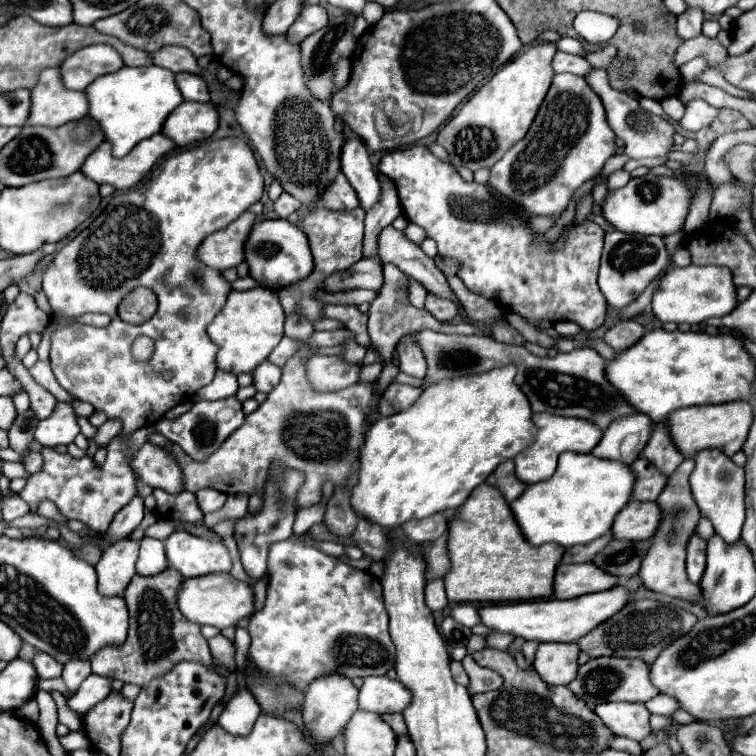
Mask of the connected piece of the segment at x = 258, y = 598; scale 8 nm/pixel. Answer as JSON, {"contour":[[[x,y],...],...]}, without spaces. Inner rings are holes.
{"contour":[[[262,577],[254,586],[254,605],[256,611],[260,611],[266,600],[266,590],[267,590],[267,582],[265,581],[265,577]]]}

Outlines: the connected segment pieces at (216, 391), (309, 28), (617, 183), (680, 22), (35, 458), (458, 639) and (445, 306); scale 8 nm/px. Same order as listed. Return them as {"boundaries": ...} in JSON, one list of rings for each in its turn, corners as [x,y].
{"boundaries":[[[[218,370],[214,380],[204,386],[196,398],[198,400],[220,400],[220,398],[230,398],[234,396],[238,390],[238,382],[236,382],[236,376],[230,374],[230,372],[224,372],[224,370]]],[[[306,6],[286,34],[292,42],[302,42],[306,36],[318,32],[326,24],[328,24],[328,14],[322,6]]],[[[623,168],[612,173],[607,180],[607,188],[608,191],[613,192],[623,186],[625,186],[631,176],[628,172],[626,172]]],[[[689,8],[677,17],[677,34],[683,40],[688,40],[702,34],[704,14],[699,8]]],[[[30,450],[23,456],[23,465],[30,474],[40,471],[42,464],[43,459],[38,452]]],[[[450,616],[444,618],[444,622],[442,622],[440,628],[442,628],[442,638],[444,638],[446,646],[450,646],[450,648],[454,648],[454,646],[466,646],[466,642],[468,642],[468,638],[472,634],[470,628],[454,622]]],[[[428,292],[426,310],[432,312],[440,322],[450,322],[456,316],[458,306],[450,298],[440,298],[440,296],[434,296],[432,292]]]]}

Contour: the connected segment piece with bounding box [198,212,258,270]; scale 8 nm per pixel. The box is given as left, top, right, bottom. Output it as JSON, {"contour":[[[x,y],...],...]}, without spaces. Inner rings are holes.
{"contour":[[[244,212],[238,220],[230,226],[210,234],[198,248],[198,258],[216,270],[234,268],[244,260],[244,246],[252,226],[256,224],[258,216],[252,212]]]}

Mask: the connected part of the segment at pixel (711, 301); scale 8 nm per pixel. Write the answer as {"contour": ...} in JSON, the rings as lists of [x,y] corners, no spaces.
{"contour":[[[672,266],[658,282],[652,294],[652,314],[664,322],[688,322],[700,324],[714,316],[726,316],[736,306],[736,286],[732,282],[732,272],[722,266]]]}

